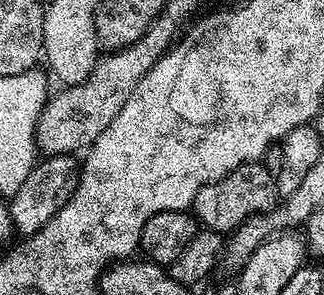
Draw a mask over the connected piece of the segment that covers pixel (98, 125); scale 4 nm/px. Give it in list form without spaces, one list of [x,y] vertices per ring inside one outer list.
[[[135,47],[113,51],[101,57],[90,76],[78,85],[67,86],[48,98],[36,125],[37,151],[49,156],[73,155],[96,141],[121,111],[137,85],[151,66],[151,61],[139,56]]]

